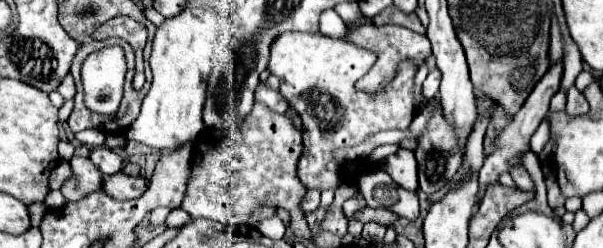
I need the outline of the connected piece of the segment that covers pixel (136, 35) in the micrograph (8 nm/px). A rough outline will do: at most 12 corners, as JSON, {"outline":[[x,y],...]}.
{"outline":[[127,16],[111,18],[92,37],[123,38],[133,46],[133,90],[145,84],[143,48],[147,30]]}

